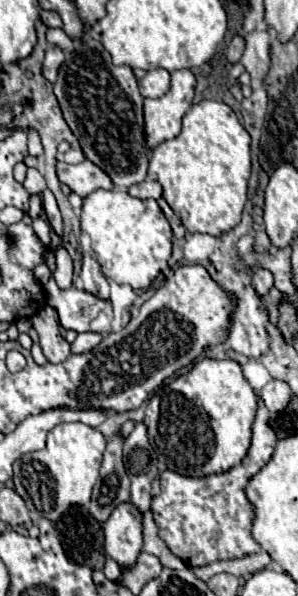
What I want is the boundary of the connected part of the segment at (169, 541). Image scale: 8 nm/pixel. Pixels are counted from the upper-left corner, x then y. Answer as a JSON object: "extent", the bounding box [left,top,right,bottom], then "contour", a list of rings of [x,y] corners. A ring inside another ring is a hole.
{"extent":[151,402,277,566],"contour":[[[259,402],[251,446],[245,458],[227,472],[209,474],[203,478],[181,476],[173,470],[161,472],[161,494],[155,496],[151,502],[153,520],[159,528],[159,538],[187,566],[205,566],[217,560],[243,558],[261,550],[261,546],[251,538],[253,506],[245,498],[245,484],[267,464],[273,454],[277,438],[267,422],[269,412],[263,402]]]}

